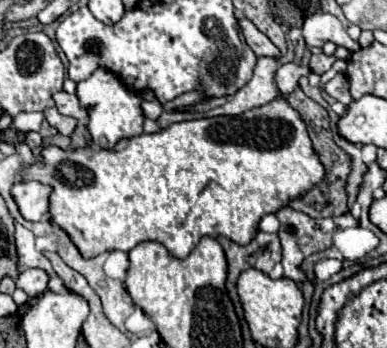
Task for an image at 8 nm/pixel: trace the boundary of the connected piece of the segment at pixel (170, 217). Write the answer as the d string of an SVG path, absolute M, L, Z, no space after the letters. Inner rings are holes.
M289 61L275 73L279 97L263 107L249 109L237 117L195 119L173 123L157 133L141 133L121 139L111 149L81 147L65 151L57 145L41 147L41 155L33 165L25 165L21 181L39 181L51 185L49 215L75 243L85 259L105 251L131 251L141 241L159 241L175 257L187 257L203 235L229 237L245 245L257 233L257 221L265 213L275 213L289 199L309 191L325 177L325 169L311 147L305 123L299 113L291 109L285 95L295 89L301 77L301 65Z

